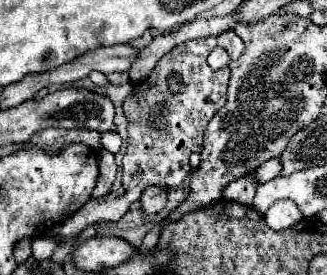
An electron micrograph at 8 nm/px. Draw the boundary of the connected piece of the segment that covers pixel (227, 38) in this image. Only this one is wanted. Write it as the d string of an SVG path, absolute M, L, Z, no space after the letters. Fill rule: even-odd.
M225 31L221 33L221 37L205 37L205 39L191 39L191 41L185 41L185 43L179 43L177 47L173 47L167 55L163 55L159 59L159 63L155 65L155 69L151 71L151 75L137 83L131 91L131 95L125 99L125 115L127 115L127 121L129 121L129 145L127 145L127 151L123 155L123 171L122 172L122 185L121 189L117 193L109 193L105 197L99 197L99 199L91 199L87 201L79 211L75 211L71 217L67 217L61 225L55 225L53 229L53 237L59 241L59 243L65 243L69 239L73 239L77 233L81 233L85 227L97 223L97 221L117 221L125 215L125 211L129 209L131 203L135 203L143 189L147 185L163 185L163 187L177 187L181 185L189 173L191 173L191 167L189 167L189 155L191 153L201 153L203 149L203 135L205 135L205 129L207 129L207 123L209 119L225 105L225 91L227 91L227 81L229 81L229 67L223 67L223 69L211 69L207 65L207 55L213 51L213 47L217 47L221 41L221 47L227 49L231 61L235 61L241 53L243 53L243 41L233 33L233 31ZM171 71L177 71L181 77L183 77L183 87L177 95L165 91L165 77L171 73Z

